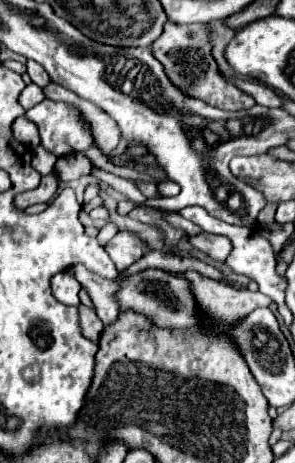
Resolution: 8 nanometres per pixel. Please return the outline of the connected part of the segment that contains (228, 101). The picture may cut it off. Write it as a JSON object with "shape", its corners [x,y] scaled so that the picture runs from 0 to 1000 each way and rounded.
{"shape":[[[563,48],[549,78],[515,95],[515,112],[549,134],[576,173],[603,181],[603,190],[617,190],[624,199],[644,199],[644,207],[671,207],[678,216],[698,216],[712,229],[739,229],[753,238],[827,238],[868,225],[841,203],[814,199],[800,186],[780,186],[746,164],[739,143],[725,125],[712,121],[712,91],[705,91],[698,56],[685,52],[617,56],[617,52]]]}

